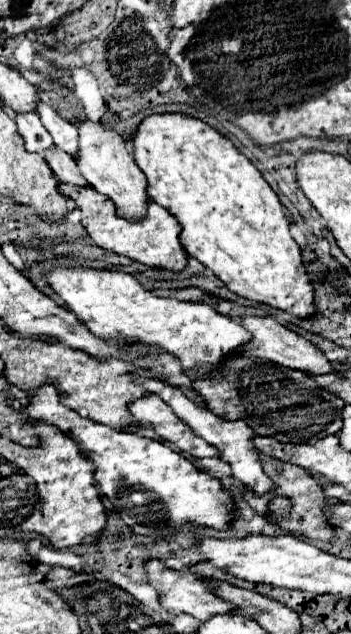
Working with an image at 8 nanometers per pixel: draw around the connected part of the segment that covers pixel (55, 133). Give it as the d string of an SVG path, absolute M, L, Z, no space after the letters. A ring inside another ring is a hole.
M37 101L35 113L39 115L43 127L51 133L55 145L75 157L75 149L77 149L77 133L75 133L75 127L69 121L65 121L63 117L59 117L53 111L53 107L49 103L45 103L45 101Z

